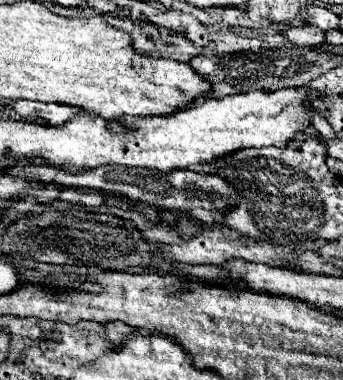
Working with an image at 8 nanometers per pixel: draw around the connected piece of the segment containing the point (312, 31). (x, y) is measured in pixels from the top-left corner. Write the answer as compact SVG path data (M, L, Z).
M304 24L304 26L298 26L298 28L284 28L282 30L282 36L288 42L304 44L304 46L314 46L314 44L324 42L323 31L317 26L310 24Z

